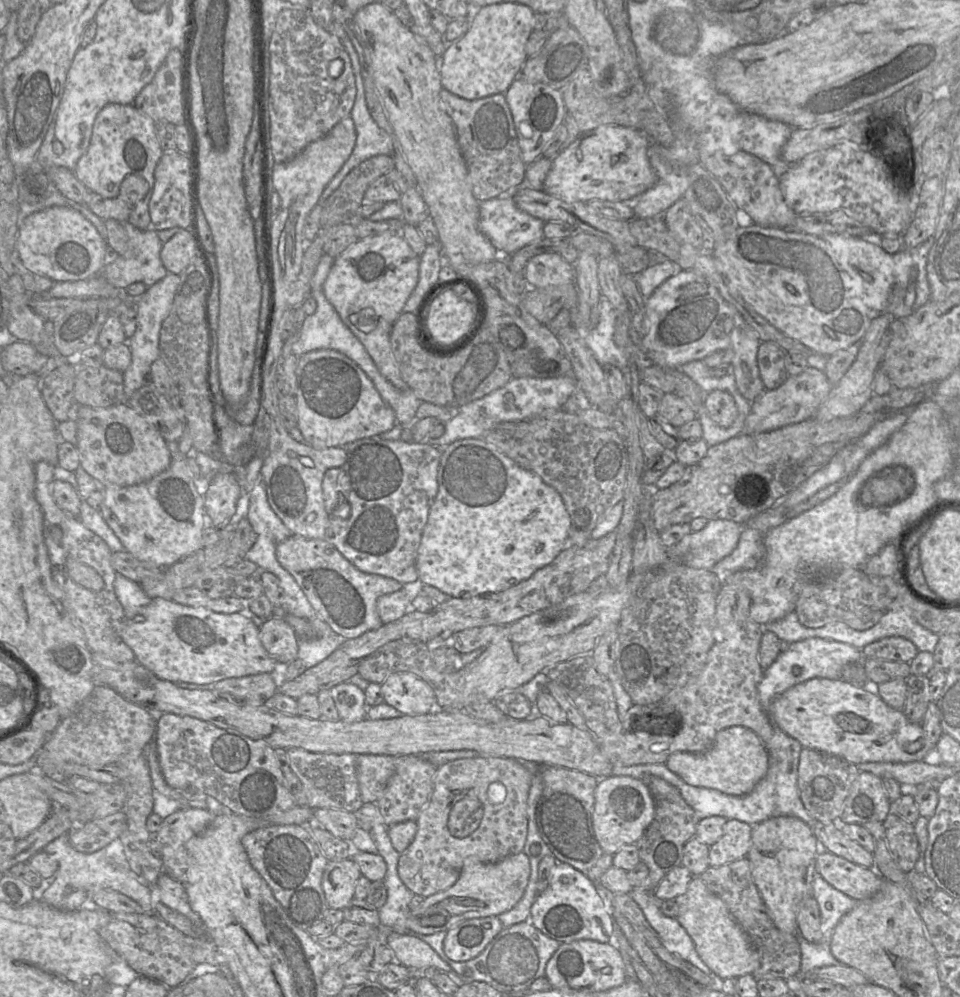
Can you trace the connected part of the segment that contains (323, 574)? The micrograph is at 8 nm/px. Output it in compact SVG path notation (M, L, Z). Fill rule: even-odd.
M292 534L277 545L276 558L293 576L319 617L345 639L357 638L383 625L377 609L378 598L403 586L395 579L360 571L327 540Z

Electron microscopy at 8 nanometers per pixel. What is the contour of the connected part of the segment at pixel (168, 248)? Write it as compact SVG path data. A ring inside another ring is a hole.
M181 229L163 243L160 258L169 273L180 274L194 259L194 241L187 229Z

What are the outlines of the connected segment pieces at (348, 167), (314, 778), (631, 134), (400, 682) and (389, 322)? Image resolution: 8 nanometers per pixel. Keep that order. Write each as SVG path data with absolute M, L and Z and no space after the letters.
M348 37L342 38L341 41L344 49L349 55L352 69L353 69L353 74L355 77L356 95L355 95L355 101L349 116L352 118L354 122L354 126L356 130L356 142L349 159L346 161L346 163L343 165L340 171L335 175L335 177L331 180L328 186L324 189L323 193L319 198L318 204L324 204L326 200L331 196L331 194L340 186L344 178L354 168L359 166L362 162L377 155L390 155L391 149L392 149L392 141L391 141L390 135L377 125L377 123L374 121L374 119L372 118L368 110L366 98L365 98L364 83L361 75L361 67L360 67L359 58L355 51L355 48L353 47Z
M304 749L287 750L289 765L301 781L311 809L331 808L357 813L363 806L357 778L357 755L312 753Z
M616 124L600 125L590 132L581 133L573 143L560 150L552 158L552 165L544 180L542 190L566 202L591 200L632 202L633 199L651 188L657 180L647 156L650 144L651 140L643 132Z
M411 672L390 675L381 684L384 702L404 715L422 715L437 708L433 688Z
M402 234L359 239L335 258L323 286L327 300L363 344L380 373L397 389L409 389L396 364L390 334L419 280L420 257Z

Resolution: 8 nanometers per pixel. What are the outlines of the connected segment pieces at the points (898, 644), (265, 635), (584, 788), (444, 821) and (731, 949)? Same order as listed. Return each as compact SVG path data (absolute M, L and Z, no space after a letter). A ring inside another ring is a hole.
M900 636L882 638L866 645L861 650L865 658L907 663L910 663L918 653L918 649L910 640Z
M270 617L259 627L263 647L282 667L297 658L298 636L284 618Z
M541 766L543 789L535 810L535 821L543 842L557 862L565 863L584 874L595 885L599 885L602 875L613 866L613 856L604 852L593 830L592 815L595 791L599 779L584 772L557 766Z
M478 755L439 766L430 799L416 819L415 838L398 860L401 881L414 895L426 898L453 886L468 857L495 863L523 852L531 783L532 774L512 758Z
M693 877L687 890L677 896L677 921L694 942L701 960L717 980L752 974L760 966L760 957L750 938L730 914L726 904L711 892L700 877Z

